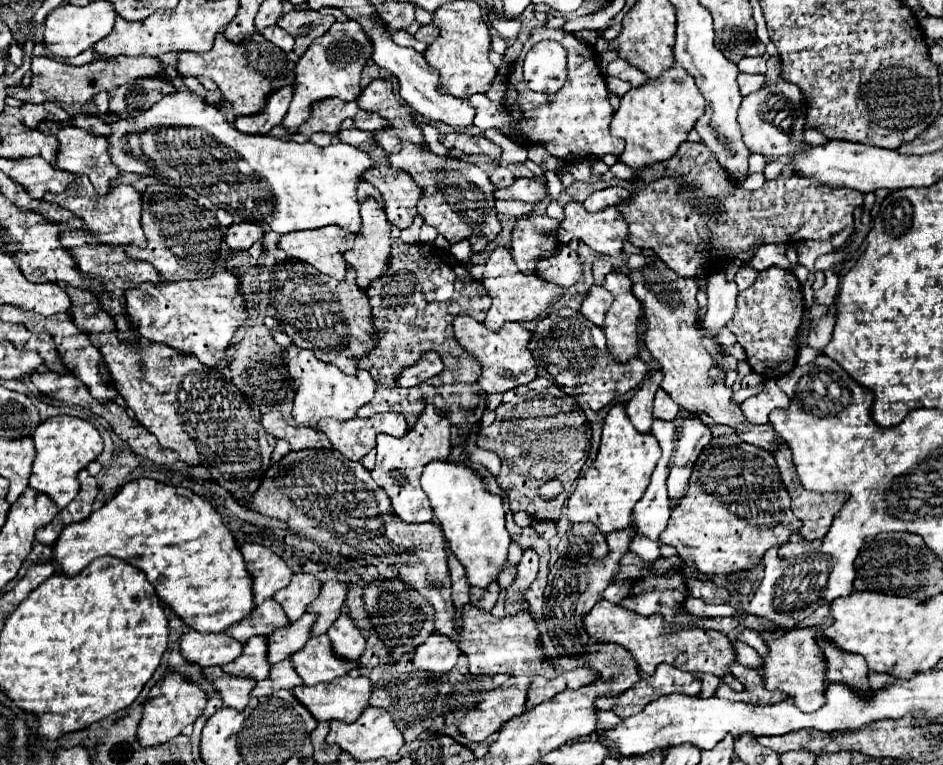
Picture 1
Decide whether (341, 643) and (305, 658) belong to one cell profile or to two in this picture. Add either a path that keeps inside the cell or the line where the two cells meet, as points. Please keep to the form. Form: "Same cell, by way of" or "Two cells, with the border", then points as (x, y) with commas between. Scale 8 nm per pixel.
Two cells, with the border (327, 634), (330, 637), (332, 649), (334, 649), (336, 655), (349, 660), (359, 660)

